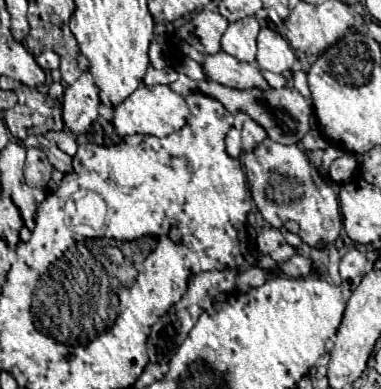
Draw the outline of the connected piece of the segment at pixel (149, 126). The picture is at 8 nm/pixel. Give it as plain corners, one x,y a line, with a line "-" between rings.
140,85
126,101
122,101
120,105
114,107
112,125
114,125
114,133
118,137
136,135
136,133
164,137
164,135
178,131
186,123
186,115
188,115
188,107
186,107
182,95
174,93
168,85
154,85
154,87

